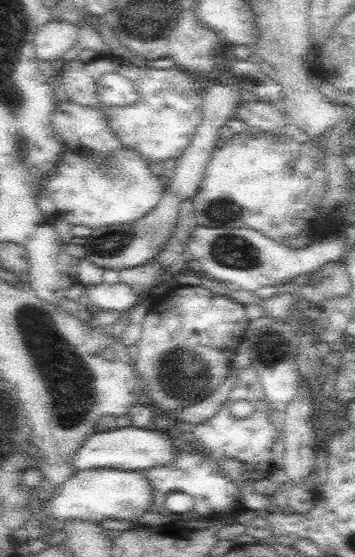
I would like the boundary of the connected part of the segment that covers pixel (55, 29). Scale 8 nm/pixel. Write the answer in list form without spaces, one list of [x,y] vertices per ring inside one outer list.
[[[55,17],[41,26],[36,33],[34,48],[37,58],[59,65],[63,57],[76,45],[78,34],[77,25]]]

